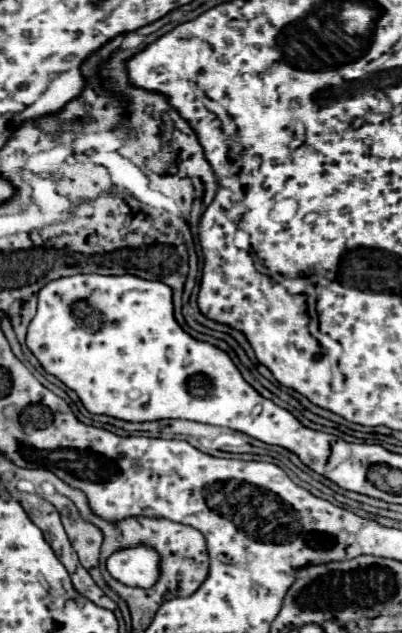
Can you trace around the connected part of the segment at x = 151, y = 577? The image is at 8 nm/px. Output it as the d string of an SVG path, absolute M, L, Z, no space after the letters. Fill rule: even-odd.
M145 545L119 549L107 559L107 571L123 585L151 589L159 579L159 557L155 549Z

